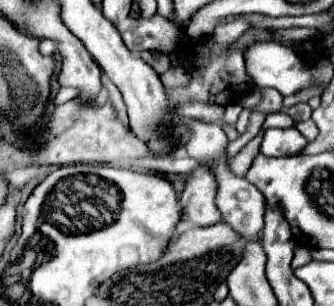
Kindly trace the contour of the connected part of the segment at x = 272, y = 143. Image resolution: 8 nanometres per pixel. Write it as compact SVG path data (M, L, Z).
M269 128L261 142L265 156L295 156L301 152L301 132L295 128Z

